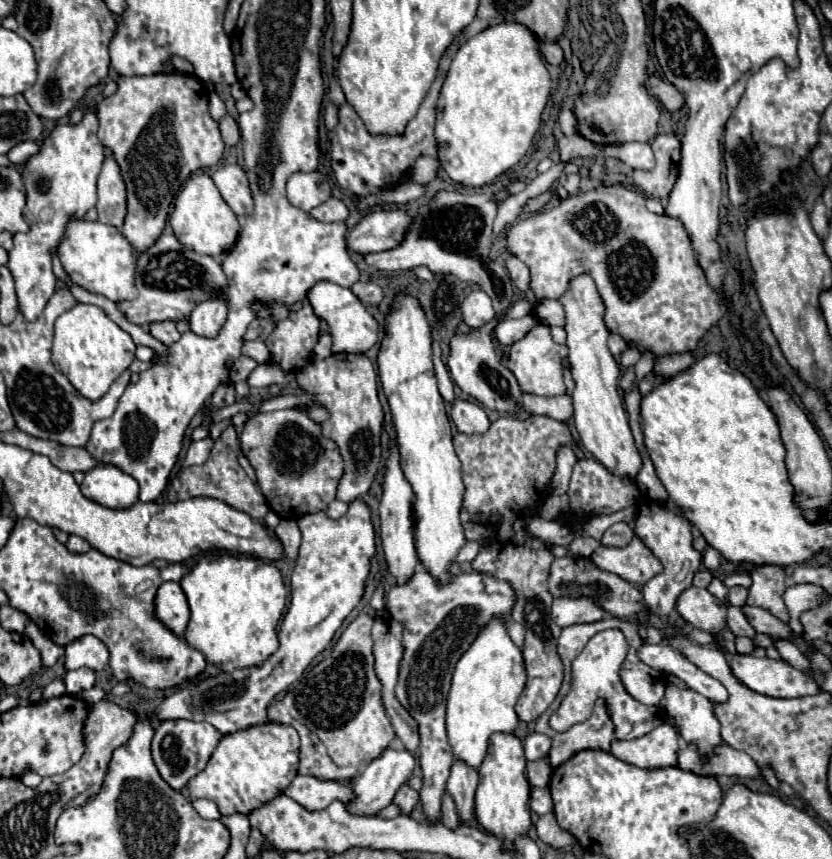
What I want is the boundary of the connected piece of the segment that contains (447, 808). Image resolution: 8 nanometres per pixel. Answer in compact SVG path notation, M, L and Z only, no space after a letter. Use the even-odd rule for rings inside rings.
M443 792L443 806L441 806L441 820L445 820L445 824L449 824L449 828L453 828L453 824L457 824L459 816L457 816L457 808L453 798L449 796L449 792Z

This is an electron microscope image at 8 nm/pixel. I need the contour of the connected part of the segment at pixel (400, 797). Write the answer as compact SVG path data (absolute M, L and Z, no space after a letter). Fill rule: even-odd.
M407 782L397 790L395 794L397 804L401 804L401 808L405 808L405 814L411 814L411 810L415 808L415 804L419 802L419 792L413 790Z

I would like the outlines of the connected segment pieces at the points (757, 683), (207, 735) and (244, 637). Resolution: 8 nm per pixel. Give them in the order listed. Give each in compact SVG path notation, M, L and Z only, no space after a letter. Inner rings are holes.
M735 654L729 666L733 676L749 690L773 698L799 698L799 686L793 688L791 668L785 662Z
M167 720L161 722L159 728L155 730L151 752L153 752L153 762L163 776L163 780L175 788L181 790L193 776L197 776L207 760L211 758L217 742L223 738L221 732L217 732L209 722L193 722L193 720Z
M229 552L207 554L199 558L197 564L181 578L181 588L191 608L191 620L185 630L185 640L201 650L207 662L225 672L231 672L233 668L261 664L261 660L267 660L277 650L277 624L287 604L287 590L279 568L271 562Z

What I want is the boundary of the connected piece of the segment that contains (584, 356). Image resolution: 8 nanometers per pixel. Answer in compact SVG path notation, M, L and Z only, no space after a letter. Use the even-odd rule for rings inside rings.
M589 274L575 276L569 282L569 288L557 298L565 308L565 332L567 332L567 348L569 348L569 364L575 380L575 390L571 394L575 406L575 428L583 446L593 454L597 462L601 462L611 474L623 476L635 482L635 476L641 470L641 454L635 446L627 412L623 406L623 398L617 392L619 380L619 364L611 356L607 348L609 330L603 322L603 300L595 286L595 280Z

